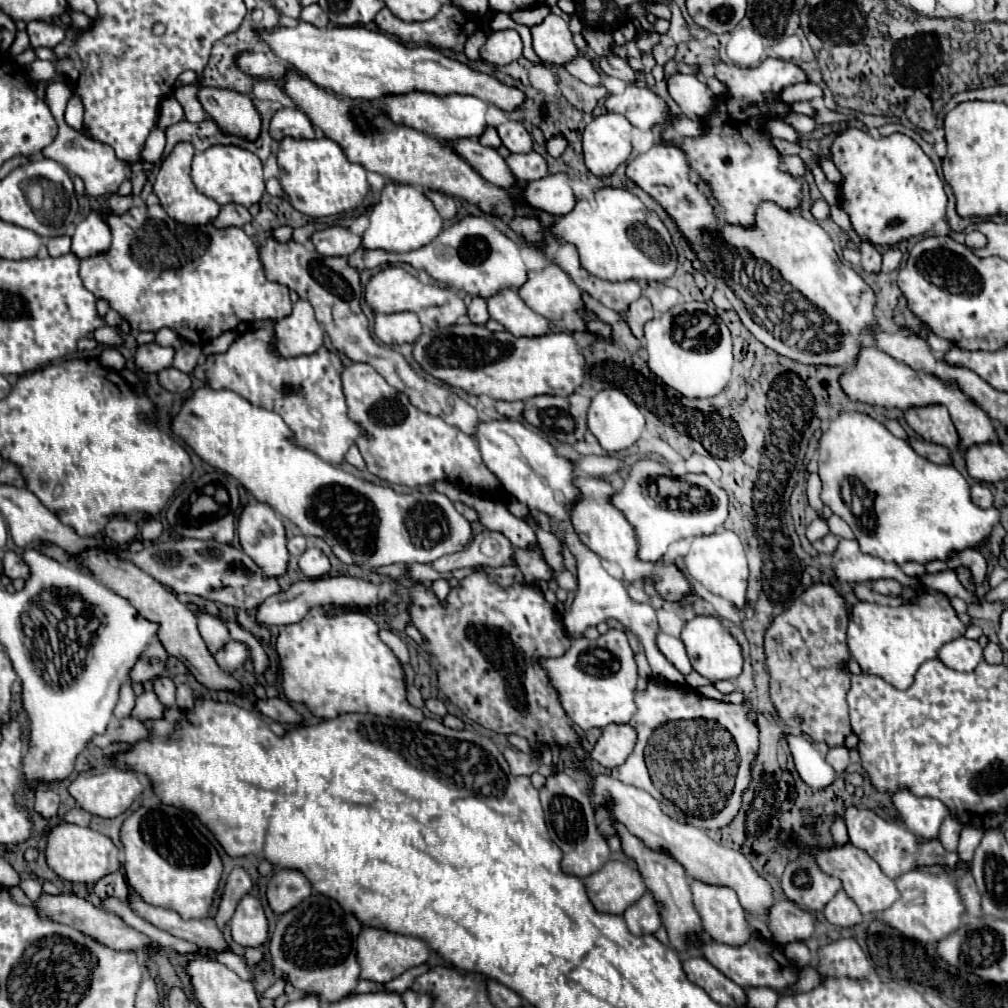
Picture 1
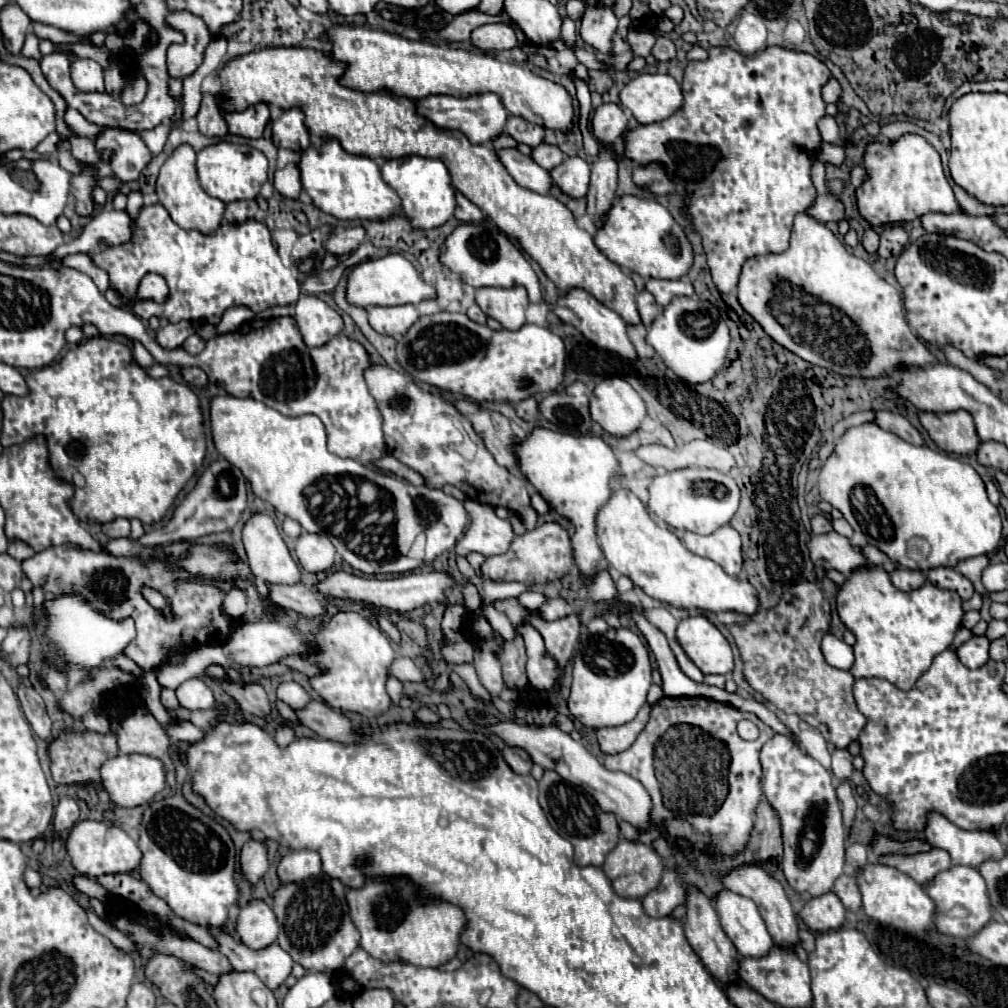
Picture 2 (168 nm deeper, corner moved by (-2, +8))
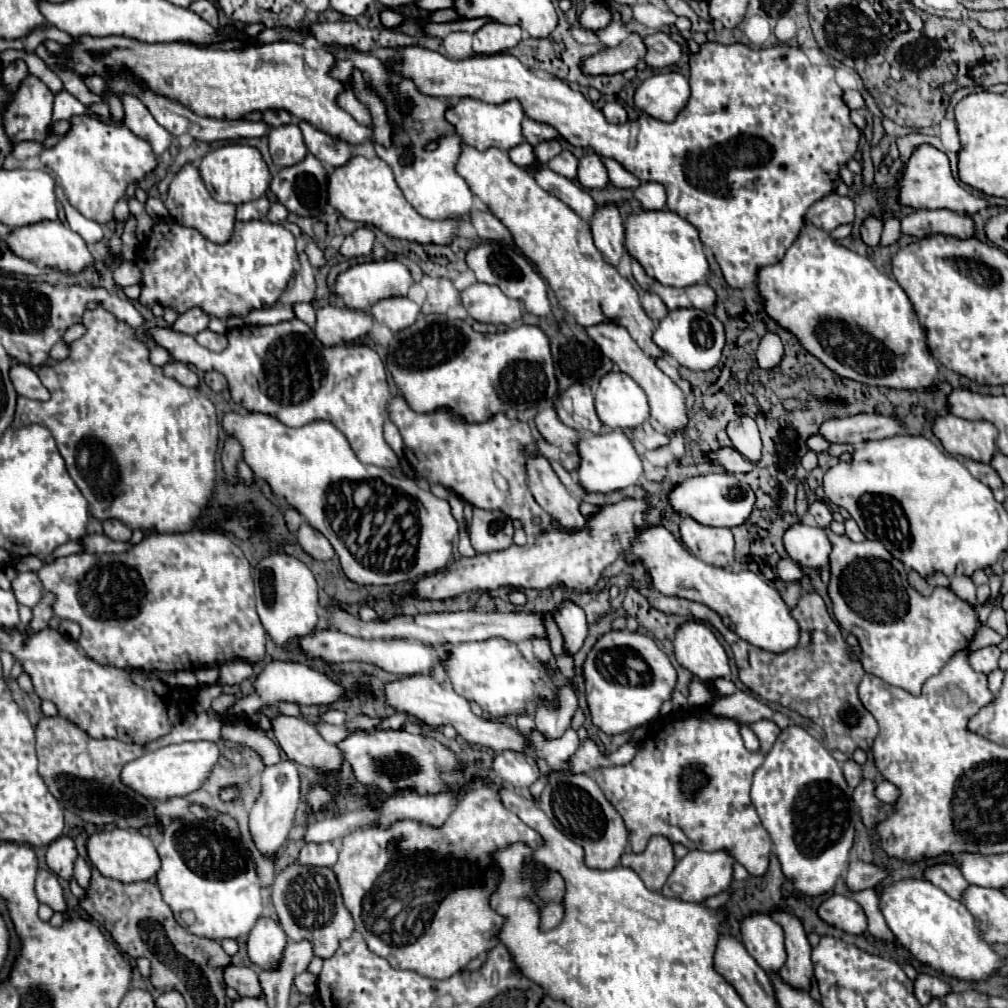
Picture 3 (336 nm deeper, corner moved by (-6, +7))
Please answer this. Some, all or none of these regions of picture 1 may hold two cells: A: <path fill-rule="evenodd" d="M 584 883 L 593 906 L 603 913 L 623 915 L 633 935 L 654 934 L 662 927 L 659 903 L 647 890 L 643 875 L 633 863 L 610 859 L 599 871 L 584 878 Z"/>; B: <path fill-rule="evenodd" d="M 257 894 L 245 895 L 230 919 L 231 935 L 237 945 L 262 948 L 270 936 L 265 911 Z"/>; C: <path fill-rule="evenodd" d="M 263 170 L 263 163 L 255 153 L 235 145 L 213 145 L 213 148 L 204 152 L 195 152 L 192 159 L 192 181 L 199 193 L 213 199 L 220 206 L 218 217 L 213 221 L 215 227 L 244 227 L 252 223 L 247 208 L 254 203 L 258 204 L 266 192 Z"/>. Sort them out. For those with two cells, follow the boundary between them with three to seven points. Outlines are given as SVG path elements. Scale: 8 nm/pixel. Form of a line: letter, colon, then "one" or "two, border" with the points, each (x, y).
A: two, border (647, 891), (634, 902), (622, 914)
B: one
C: two, border (220, 206), (228, 202), (236, 202), (246, 208)

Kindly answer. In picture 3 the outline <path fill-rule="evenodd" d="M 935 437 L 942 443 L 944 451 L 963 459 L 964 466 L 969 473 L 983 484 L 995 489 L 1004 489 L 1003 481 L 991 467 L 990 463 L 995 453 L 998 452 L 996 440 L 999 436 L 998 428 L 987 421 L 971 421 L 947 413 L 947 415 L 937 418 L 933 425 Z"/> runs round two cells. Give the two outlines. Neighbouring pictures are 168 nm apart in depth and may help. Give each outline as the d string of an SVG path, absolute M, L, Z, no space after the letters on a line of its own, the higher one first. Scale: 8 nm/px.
M947 413L937 418L933 425L935 437L942 443L944 451L961 459L971 459L981 464L990 464L995 453L998 452L996 440L999 436L998 428L987 421L971 421Z
M963 459L963 463L971 475L980 482L983 482L983 484L991 487L992 491L995 491L995 489L1004 489L1003 481L990 464L981 464L971 459Z

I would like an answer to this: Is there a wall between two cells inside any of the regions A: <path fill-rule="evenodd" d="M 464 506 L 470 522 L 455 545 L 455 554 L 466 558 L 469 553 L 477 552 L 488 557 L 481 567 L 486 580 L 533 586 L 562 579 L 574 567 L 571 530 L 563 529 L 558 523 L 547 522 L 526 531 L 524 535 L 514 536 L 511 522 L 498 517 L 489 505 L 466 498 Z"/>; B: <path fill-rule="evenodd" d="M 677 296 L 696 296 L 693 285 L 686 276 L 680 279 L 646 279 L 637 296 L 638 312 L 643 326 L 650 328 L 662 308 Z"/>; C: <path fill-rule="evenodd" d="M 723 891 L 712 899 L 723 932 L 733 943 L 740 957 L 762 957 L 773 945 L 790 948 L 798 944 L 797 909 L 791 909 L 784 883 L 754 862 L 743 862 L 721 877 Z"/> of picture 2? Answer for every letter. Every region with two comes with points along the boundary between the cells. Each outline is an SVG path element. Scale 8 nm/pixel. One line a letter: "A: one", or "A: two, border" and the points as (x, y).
A: two, border (514, 536), (509, 548), (505, 552), (488, 557)
B: two, border (642, 287), (646, 289), (661, 308)
C: two, border (725, 889), (727, 888), (732, 892), (748, 896), (752, 900), (775, 944)

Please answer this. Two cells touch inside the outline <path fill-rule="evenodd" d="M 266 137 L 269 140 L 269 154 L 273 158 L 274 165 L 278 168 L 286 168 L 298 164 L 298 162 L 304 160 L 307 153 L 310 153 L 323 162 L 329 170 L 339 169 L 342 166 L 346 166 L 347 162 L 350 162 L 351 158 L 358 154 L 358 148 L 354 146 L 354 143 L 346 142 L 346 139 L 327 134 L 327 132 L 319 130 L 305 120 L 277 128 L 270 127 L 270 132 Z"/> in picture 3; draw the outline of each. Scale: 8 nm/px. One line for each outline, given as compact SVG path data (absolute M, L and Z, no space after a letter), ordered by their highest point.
M300 120L297 122L301 129L308 153L323 162L329 170L346 166L358 154L358 148L354 143L346 142L335 135L327 134L319 130L310 122Z
M297 122L277 128L270 127L270 132L266 137L269 140L269 154L278 168L298 164L308 153Z

